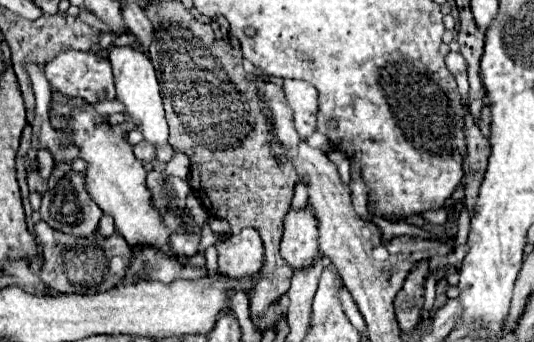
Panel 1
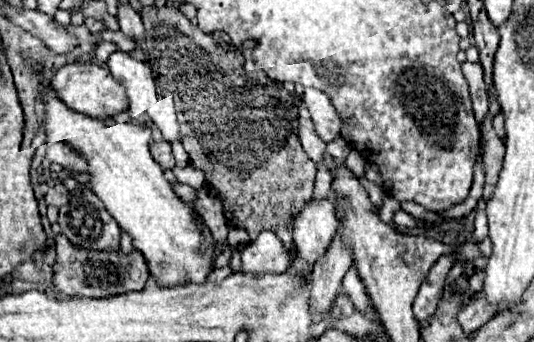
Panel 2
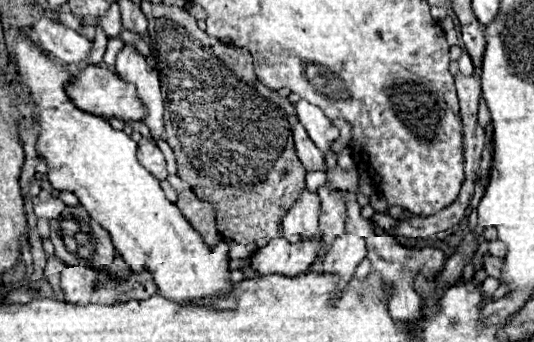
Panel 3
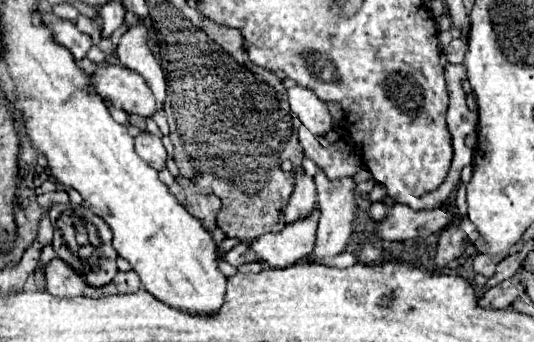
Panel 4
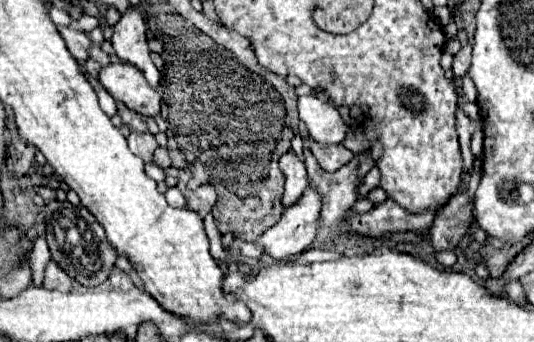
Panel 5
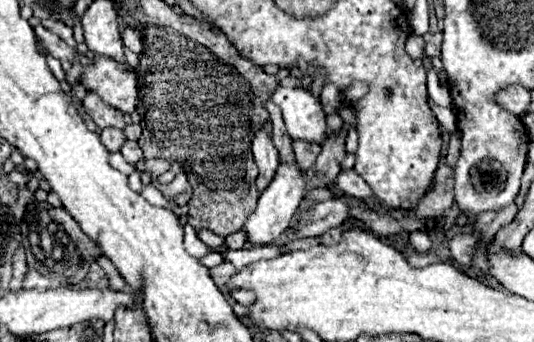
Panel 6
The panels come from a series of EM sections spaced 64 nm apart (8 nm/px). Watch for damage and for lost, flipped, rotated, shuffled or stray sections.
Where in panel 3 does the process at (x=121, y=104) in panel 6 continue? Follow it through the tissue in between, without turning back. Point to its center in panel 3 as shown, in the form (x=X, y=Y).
(x=96, y=90)

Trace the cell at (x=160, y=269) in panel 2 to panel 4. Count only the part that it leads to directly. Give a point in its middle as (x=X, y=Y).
(x=175, y=257)

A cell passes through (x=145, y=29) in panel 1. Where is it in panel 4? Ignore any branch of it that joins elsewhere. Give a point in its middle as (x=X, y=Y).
(x=134, y=1)

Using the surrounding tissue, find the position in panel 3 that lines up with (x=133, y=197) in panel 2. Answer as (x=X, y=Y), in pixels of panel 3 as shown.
(x=124, y=206)

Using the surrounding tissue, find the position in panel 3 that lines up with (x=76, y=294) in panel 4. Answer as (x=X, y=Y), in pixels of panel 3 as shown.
(x=94, y=302)

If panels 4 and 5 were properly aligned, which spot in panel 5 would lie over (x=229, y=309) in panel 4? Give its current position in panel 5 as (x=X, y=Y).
(x=222, y=303)

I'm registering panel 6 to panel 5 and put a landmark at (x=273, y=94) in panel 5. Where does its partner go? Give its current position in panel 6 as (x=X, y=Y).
(x=244, y=84)

